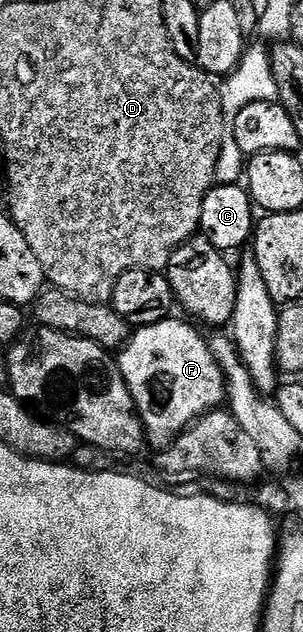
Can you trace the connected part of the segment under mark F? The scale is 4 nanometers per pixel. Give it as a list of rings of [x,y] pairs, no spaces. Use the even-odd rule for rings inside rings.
[[[173,315],[153,325],[139,326],[118,353],[120,374],[122,379],[126,379],[126,387],[130,387],[130,395],[140,413],[140,422],[144,424],[147,444],[153,445],[156,451],[169,449],[193,421],[221,408],[226,401],[224,372],[214,359],[211,344],[206,337],[204,341],[203,335],[199,333],[201,330],[195,324],[187,320],[179,321],[178,317]]]

